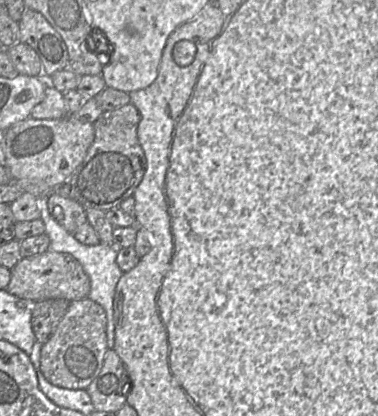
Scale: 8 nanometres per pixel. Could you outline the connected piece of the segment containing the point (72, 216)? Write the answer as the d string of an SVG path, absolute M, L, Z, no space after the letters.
M50 193L46 197L45 203L51 216L71 234L80 225L87 222L83 206L59 193Z

